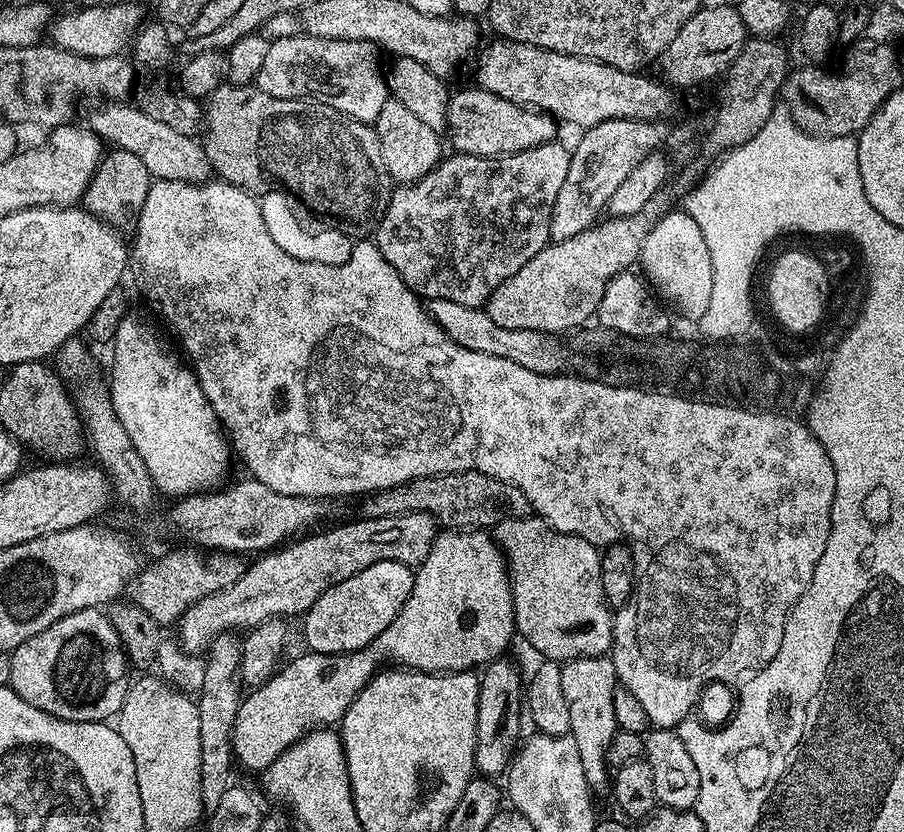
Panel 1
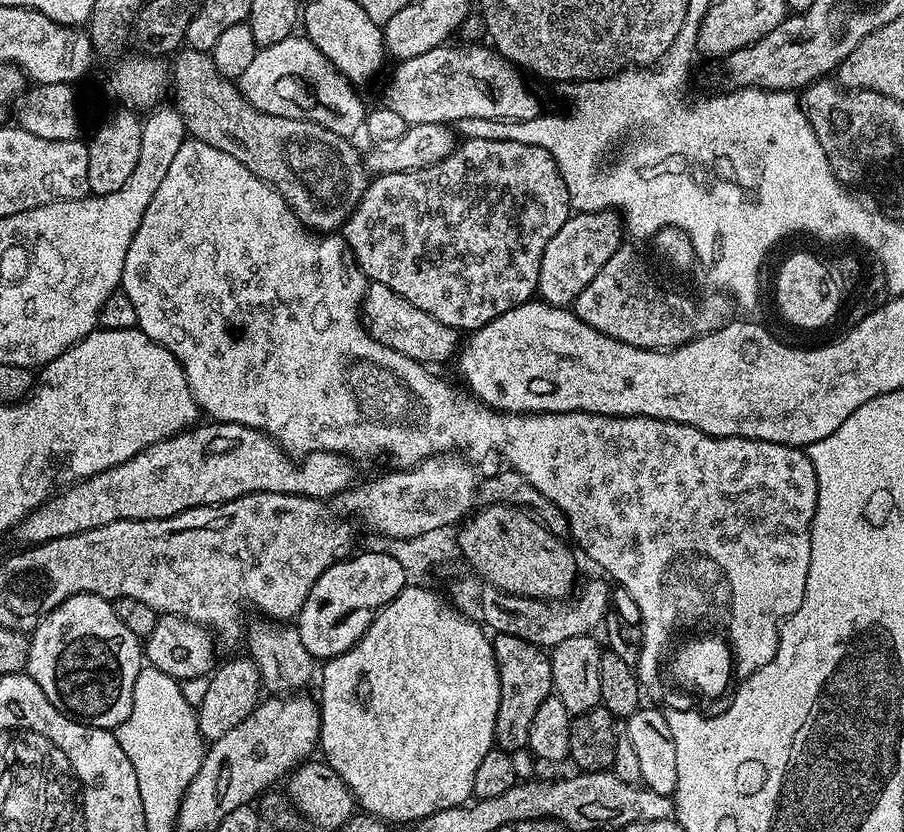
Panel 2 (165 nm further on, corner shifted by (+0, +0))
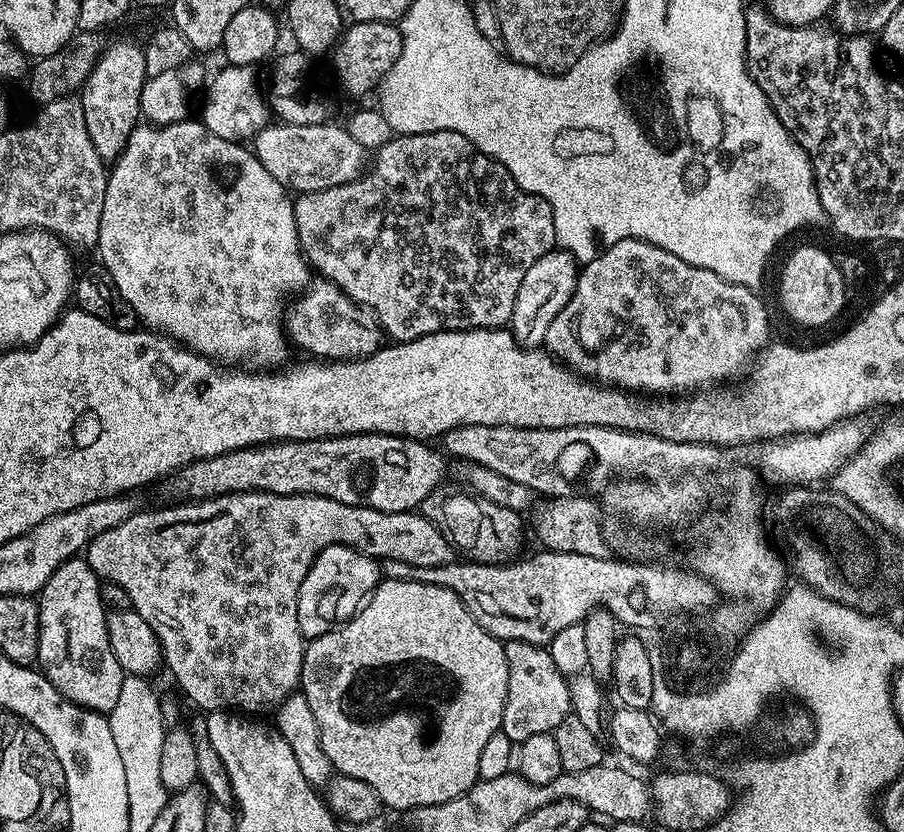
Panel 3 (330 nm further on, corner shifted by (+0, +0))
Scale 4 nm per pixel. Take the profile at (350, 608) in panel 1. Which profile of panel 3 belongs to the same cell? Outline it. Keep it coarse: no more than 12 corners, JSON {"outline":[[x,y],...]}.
{"outline":[[326,546],[298,594],[298,626],[321,636],[382,579],[372,557]]}

